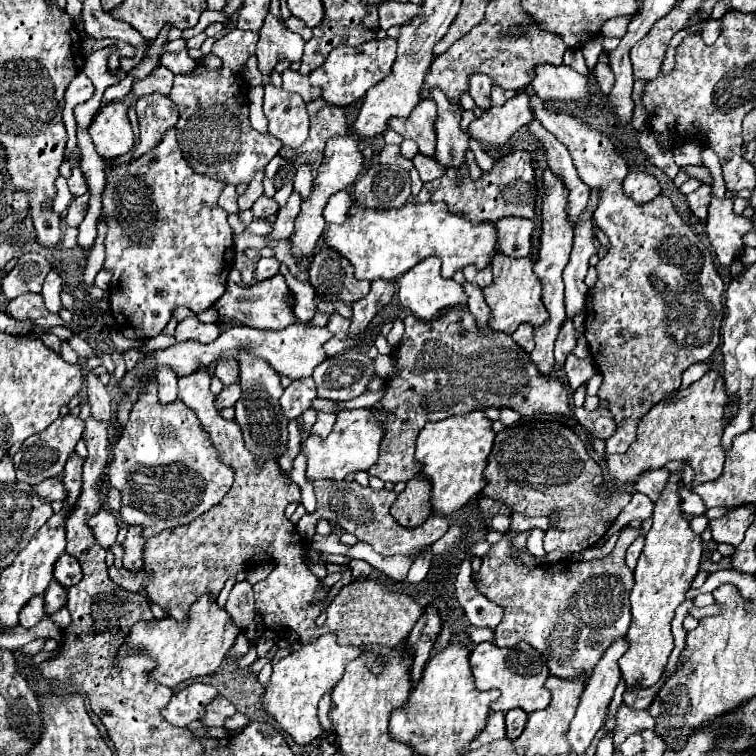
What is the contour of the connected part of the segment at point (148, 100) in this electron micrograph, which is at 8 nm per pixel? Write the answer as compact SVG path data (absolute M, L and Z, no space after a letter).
M159 92L141 96L135 105L140 129L140 144L133 153L132 160L149 152L167 128L177 124L179 112L169 96Z

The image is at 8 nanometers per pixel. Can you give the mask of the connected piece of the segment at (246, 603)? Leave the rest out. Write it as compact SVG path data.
M243 580L243 582L237 582L227 598L227 604L225 604L225 610L227 614L231 616L233 624L239 626L243 632L247 630L247 626L253 622L255 618L255 598L253 598L253 586Z

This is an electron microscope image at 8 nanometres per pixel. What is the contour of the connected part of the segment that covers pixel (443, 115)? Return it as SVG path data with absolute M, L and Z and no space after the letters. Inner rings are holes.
M431 88L431 98L437 102L437 120L435 120L435 132L437 132L437 150L435 158L445 168L461 166L465 160L465 150L469 132L461 128L461 112L463 108L459 104L453 104L449 96L441 88Z

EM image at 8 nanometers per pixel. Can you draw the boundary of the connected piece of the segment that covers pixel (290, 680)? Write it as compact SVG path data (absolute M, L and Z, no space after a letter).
M333 632L323 634L321 638L301 646L297 652L291 652L283 660L279 660L273 666L273 676L269 686L263 694L263 706L265 710L281 724L281 728L293 736L299 744L309 744L315 738L323 736L325 730L319 724L317 716L317 704L319 700L333 690L333 686L341 680L345 666L361 656L365 648L353 646L353 644L339 644L337 636Z

